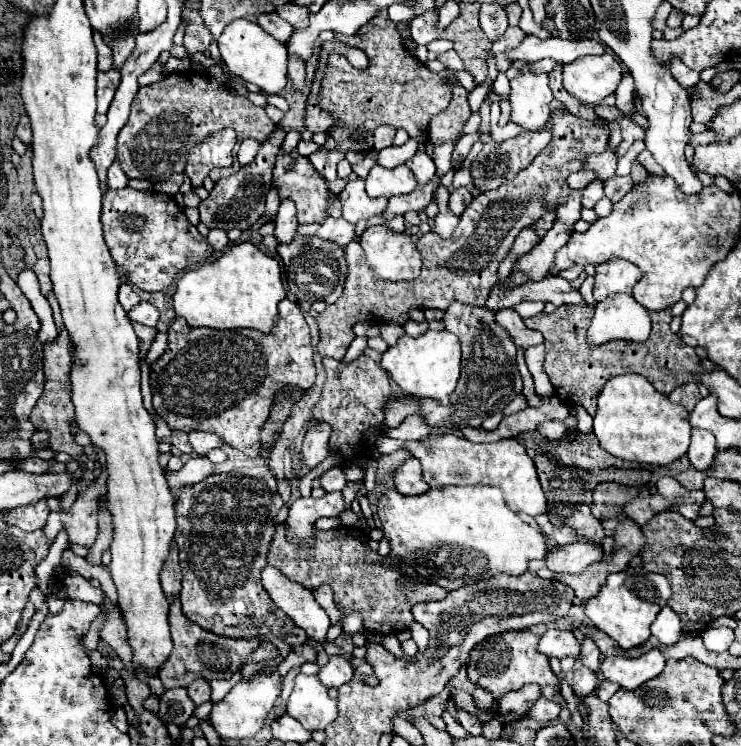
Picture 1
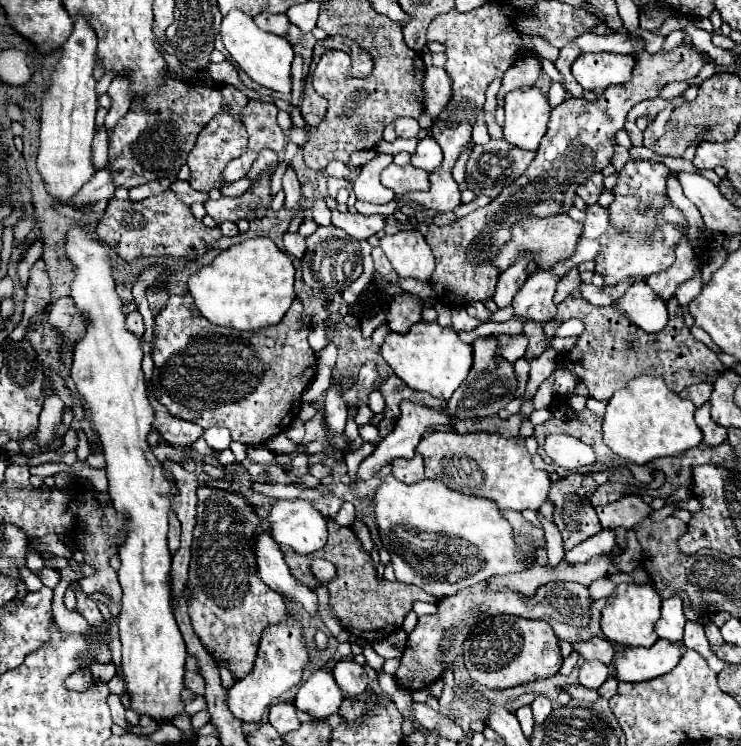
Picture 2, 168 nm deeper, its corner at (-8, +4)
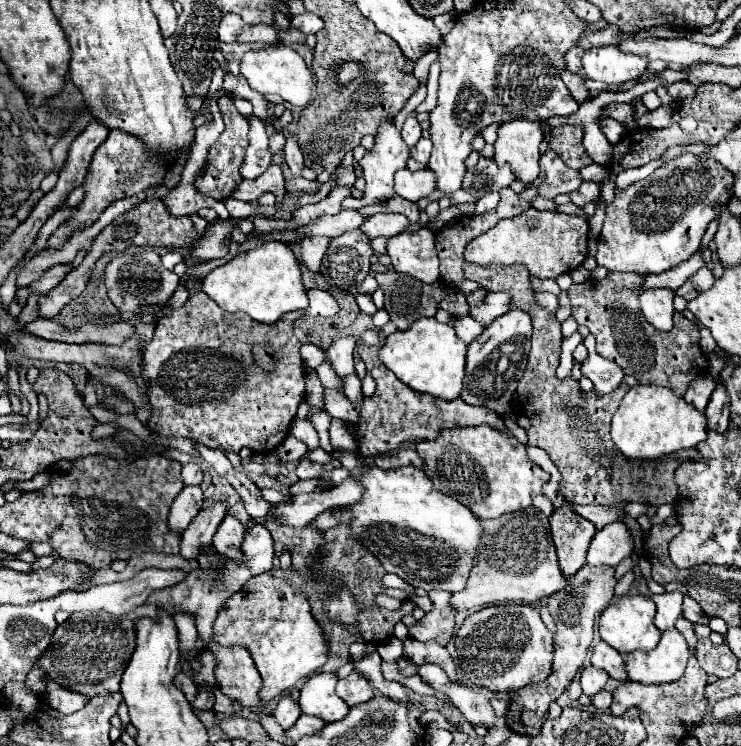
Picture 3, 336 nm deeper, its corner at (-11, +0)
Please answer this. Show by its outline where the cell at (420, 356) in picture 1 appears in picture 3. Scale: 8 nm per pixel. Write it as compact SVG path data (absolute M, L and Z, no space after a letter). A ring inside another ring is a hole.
M419 318L409 330L387 336L379 350L381 362L415 392L427 392L441 400L455 400L463 390L467 344L457 338L455 330L435 318Z

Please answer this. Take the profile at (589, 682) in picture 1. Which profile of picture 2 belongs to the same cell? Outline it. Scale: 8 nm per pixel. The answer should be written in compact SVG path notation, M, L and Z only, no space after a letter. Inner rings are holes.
M586 660L582 662L580 666L580 676L578 676L578 682L580 686L584 688L592 688L592 690L598 690L606 678L610 676L610 670L606 664L600 664L598 660Z

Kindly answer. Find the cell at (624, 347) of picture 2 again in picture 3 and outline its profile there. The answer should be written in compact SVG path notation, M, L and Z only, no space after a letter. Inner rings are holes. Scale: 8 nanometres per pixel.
M615 272L607 274L605 280L587 280L573 284L569 288L571 316L577 320L577 324L583 324L591 330L597 340L599 356L619 364L625 374L635 376L641 384L667 386L677 396L683 396L691 380L695 380L709 368L707 362L699 362L703 360L699 346L699 326L679 314L671 332L659 332L651 328L651 324L647 324L647 320L639 312L639 280L643 280L643 276ZM623 278L629 278L629 288Z

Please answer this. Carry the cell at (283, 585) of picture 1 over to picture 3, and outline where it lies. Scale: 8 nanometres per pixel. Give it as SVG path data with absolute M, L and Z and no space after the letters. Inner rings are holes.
M225 516L223 524L219 526L219 530L213 536L213 546L215 546L217 552L225 554L227 558L243 562L245 556L243 556L241 544L243 544L245 534L247 534L247 530L245 530L245 526L237 518Z

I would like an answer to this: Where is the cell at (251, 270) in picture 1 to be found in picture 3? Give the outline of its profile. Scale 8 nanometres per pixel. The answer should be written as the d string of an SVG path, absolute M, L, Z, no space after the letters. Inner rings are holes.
M273 240L247 254L237 254L227 264L209 272L201 282L201 290L225 312L243 312L263 324L275 324L283 314L307 308L307 292L301 284L299 262L287 244Z

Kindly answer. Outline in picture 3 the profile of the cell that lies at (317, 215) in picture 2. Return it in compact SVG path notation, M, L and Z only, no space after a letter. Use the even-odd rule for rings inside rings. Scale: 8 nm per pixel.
M352 151L345 154L341 165L336 169L338 175L337 183L335 185L336 187L355 184L356 177L353 161L354 157Z

